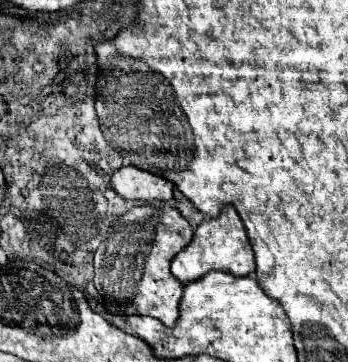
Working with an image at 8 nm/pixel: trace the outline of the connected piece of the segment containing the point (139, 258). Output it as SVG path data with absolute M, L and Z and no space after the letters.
M151 202L119 216L111 226L107 240L95 252L95 288L113 316L155 316L167 328L179 318L179 300L183 284L169 272L169 264L193 238L191 224L165 202Z

